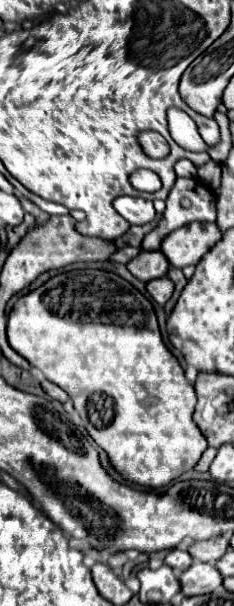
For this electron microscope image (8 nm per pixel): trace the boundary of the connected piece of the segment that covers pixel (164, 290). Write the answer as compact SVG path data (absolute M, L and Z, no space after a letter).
M165 276L165 278L159 278L159 280L153 280L147 284L147 292L151 294L151 298L157 302L157 304L165 304L171 294L173 294L173 282Z

